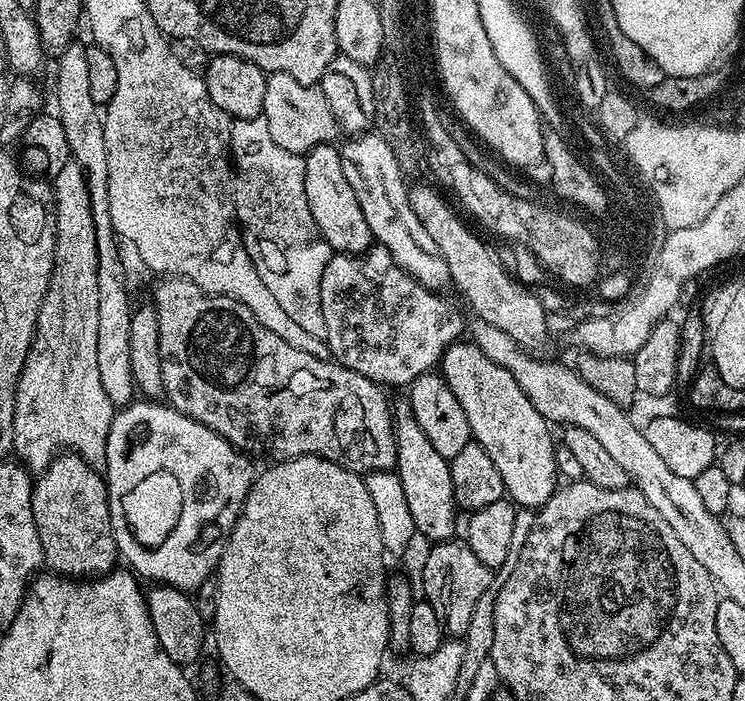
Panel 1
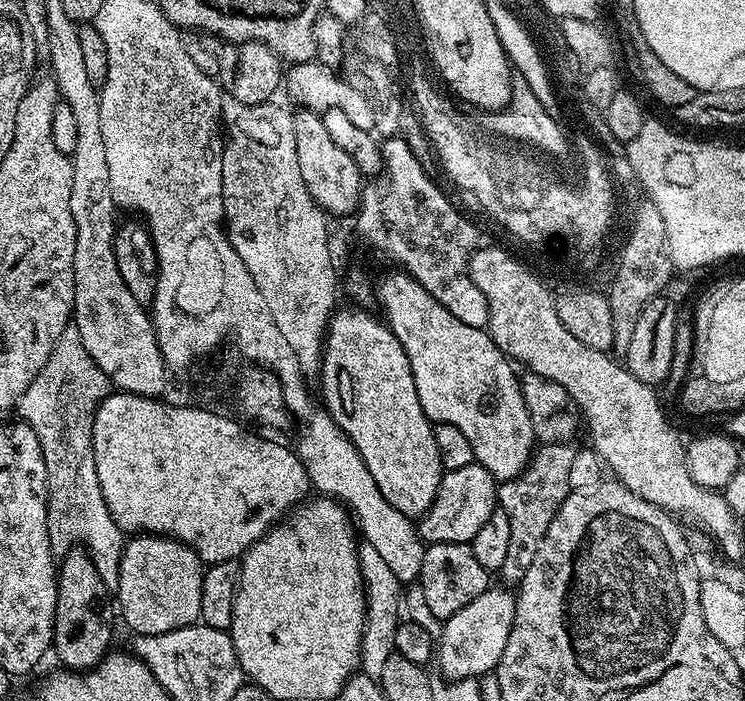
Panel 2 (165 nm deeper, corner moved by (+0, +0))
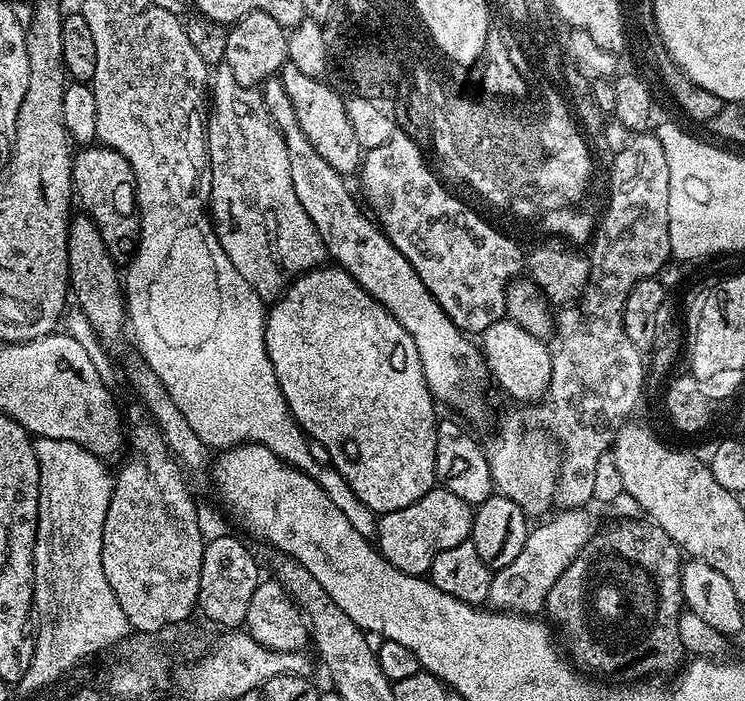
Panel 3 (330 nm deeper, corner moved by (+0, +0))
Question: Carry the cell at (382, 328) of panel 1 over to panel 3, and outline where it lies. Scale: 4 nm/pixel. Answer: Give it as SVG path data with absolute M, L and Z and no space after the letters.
M397 130L392 137L386 142L382 142L382 146L374 146L367 149L363 153L362 163L358 169L358 177L364 183L364 192L368 195L368 200L372 203L372 208L375 219L378 221L384 233L390 238L390 242L394 242L394 246L397 250L403 254L404 257L410 261L410 263L418 266L418 271L422 282L426 286L426 290L430 290L430 294L436 301L442 306L442 310L450 317L454 322L454 326L458 326L465 334L482 334L490 326L494 326L494 322L505 319L508 307L506 306L506 294L508 293L508 286L513 280L517 279L521 275L522 269L526 264L526 252L525 249L520 249L510 237L504 232L499 232L492 224L487 224L478 213L472 208L467 208L462 201L456 196L451 196L446 189L440 185L440 180L434 173L428 169L428 164L424 161L424 156L420 153L420 148L411 140L410 137L404 133L404 130Z

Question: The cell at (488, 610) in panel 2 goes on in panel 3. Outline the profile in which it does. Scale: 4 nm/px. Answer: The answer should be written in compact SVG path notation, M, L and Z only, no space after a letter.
M567 508L565 510L559 511L558 516L554 517L553 520L545 519L543 522L545 524L540 524L531 529L528 533L528 537L526 538L526 546L522 546L521 552L518 554L518 558L514 558L514 562L510 562L510 566L506 566L505 568L495 569L494 575L492 577L492 585L490 586L490 594L487 598L487 603L491 605L493 609L503 610L506 612L519 612L521 614L536 614L547 605L548 595L550 594L550 590L554 586L554 582L558 582L558 578L562 578L562 570L566 570L566 566L570 566L570 562L573 560L576 555L582 550L582 546L586 546L586 542L591 540L594 535L594 527L592 528L592 516L588 513L588 510L584 508Z

